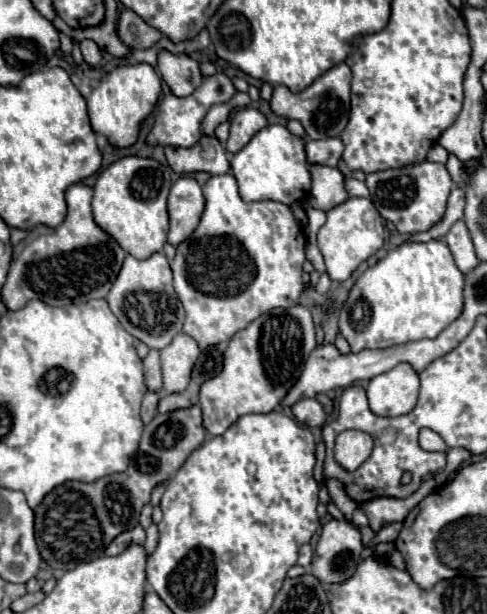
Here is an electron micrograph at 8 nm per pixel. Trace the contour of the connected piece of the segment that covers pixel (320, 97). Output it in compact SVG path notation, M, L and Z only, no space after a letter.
M337 64L325 74L321 74L309 88L303 92L293 94L287 86L275 86L273 96L271 96L271 110L277 116L283 116L287 120L299 120L307 132L309 138L313 140L325 140L325 138L335 138L341 136L349 122L349 88L351 88L351 70L349 66Z

